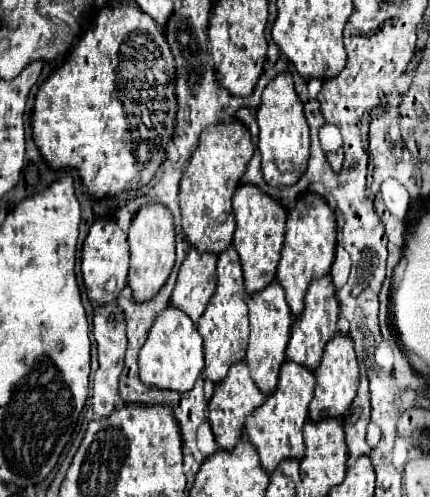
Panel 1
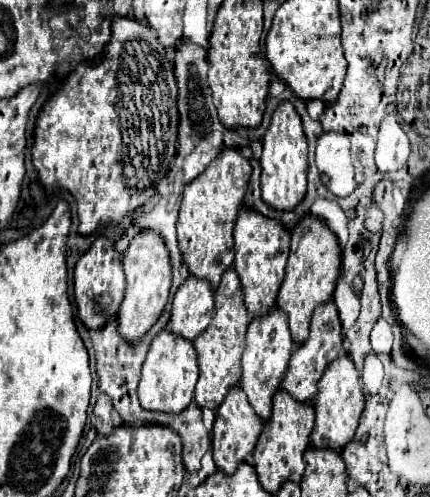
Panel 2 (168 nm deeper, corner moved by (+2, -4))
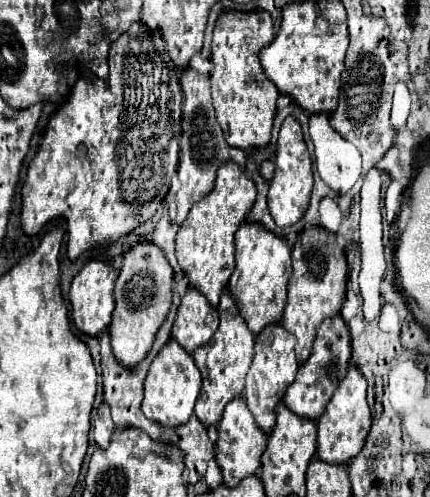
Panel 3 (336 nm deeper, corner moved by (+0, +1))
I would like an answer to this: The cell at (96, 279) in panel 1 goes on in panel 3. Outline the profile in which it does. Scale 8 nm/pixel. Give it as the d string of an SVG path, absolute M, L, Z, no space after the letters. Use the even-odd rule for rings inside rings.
M92 258L84 264L84 268L78 272L78 276L72 280L70 286L70 302L72 302L72 318L78 330L82 330L88 336L98 336L112 318L114 312L114 286L118 280L118 272L110 262Z

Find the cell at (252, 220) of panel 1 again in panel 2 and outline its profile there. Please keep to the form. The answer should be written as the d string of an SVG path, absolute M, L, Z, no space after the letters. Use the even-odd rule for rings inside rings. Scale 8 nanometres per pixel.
M244 207L238 213L238 221L234 227L234 251L234 269L240 277L244 305L252 317L264 315L264 311L270 311L276 305L276 295L282 285L290 253L290 235L278 221Z

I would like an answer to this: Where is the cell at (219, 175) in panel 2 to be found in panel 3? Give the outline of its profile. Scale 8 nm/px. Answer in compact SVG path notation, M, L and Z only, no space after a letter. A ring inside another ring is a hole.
M224 162L218 168L214 188L206 198L198 200L188 218L182 222L176 234L176 256L178 264L190 280L190 286L200 290L208 302L216 308L220 294L228 286L228 280L234 272L234 232L246 220L246 214L256 198L256 184L244 174L236 162Z

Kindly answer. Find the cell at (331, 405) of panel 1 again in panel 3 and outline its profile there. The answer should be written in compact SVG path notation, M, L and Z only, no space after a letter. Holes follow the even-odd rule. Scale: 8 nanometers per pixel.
M354 364L346 370L346 376L338 382L324 414L318 418L316 424L318 424L318 456L322 460L346 464L362 450L366 434L372 424L372 414L366 404L366 378Z

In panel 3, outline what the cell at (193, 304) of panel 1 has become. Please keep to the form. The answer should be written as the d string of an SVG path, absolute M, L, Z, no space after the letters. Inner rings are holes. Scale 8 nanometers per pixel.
M190 286L190 290L182 296L182 304L178 308L172 336L176 342L184 346L186 352L194 352L198 346L206 344L214 330L218 328L216 308L208 304L200 290Z

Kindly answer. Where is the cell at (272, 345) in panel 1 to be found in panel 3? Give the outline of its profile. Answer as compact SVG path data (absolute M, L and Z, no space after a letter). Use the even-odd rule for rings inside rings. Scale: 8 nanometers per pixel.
M268 324L256 336L254 360L252 360L252 366L246 374L244 398L246 398L246 404L248 404L250 412L254 414L256 424L266 434L270 434L270 430L274 428L274 422L276 422L274 408L282 400L290 382L294 382L294 376L296 376L296 370L298 370L298 360L296 360L296 354L294 354L294 342L296 342L294 334L288 332L282 324Z

